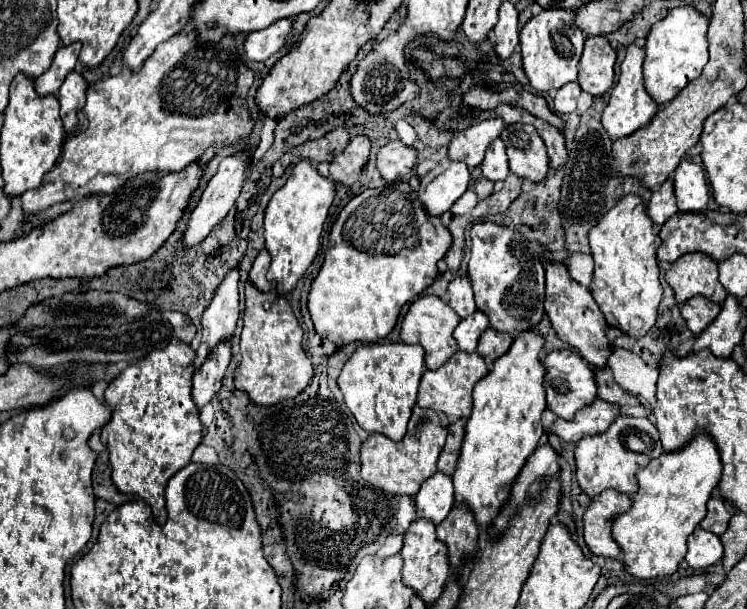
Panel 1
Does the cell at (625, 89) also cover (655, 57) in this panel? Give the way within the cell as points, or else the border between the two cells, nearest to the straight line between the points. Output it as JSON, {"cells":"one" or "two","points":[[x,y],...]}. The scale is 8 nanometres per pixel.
{"cells":"two","points":[[642,46],[644,47],[645,54],[644,63],[642,64],[644,88],[647,90],[649,97],[659,106]]}

